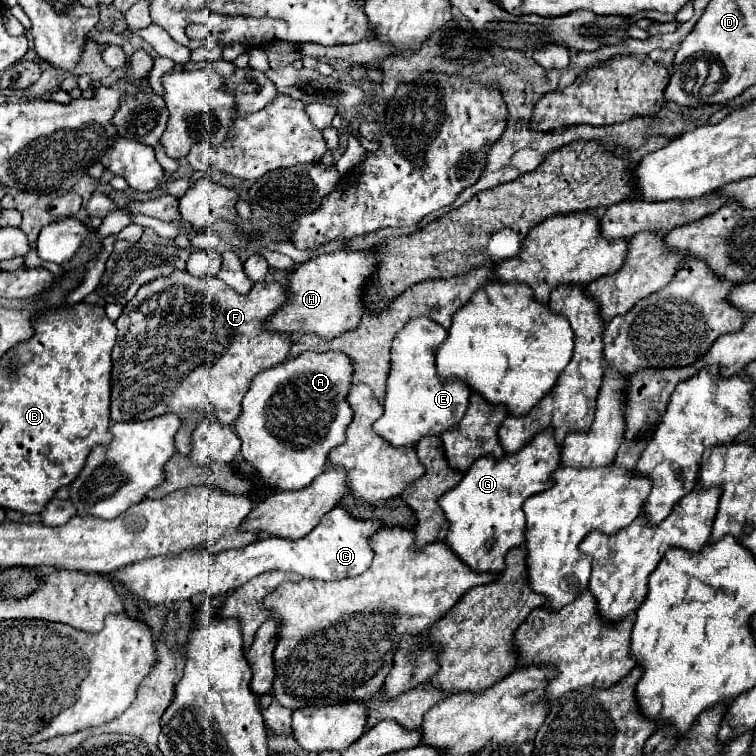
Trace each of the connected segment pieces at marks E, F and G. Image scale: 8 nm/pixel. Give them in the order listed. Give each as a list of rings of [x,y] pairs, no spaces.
[[[421,315],[411,319],[393,341],[383,415],[373,425],[373,429],[393,447],[415,445],[427,435],[441,435],[443,431],[457,427],[467,411],[471,395],[469,387],[465,387],[465,383],[457,383],[457,379],[437,375],[435,369],[435,351],[445,341],[445,335],[445,327]]]
[[[175,271],[169,277],[161,277],[155,279],[147,285],[141,287],[141,291],[125,305],[121,317],[115,321],[119,335],[117,335],[117,345],[113,349],[113,373],[111,373],[111,421],[147,421],[153,417],[159,417],[163,413],[175,411],[181,415],[181,419],[185,421],[189,417],[189,409],[197,407],[199,411],[215,411],[217,419],[225,425],[233,425],[233,421],[239,417],[241,413],[241,399],[249,389],[249,383],[253,381],[253,377],[267,367],[273,367],[277,361],[285,361],[289,357],[289,349],[293,345],[293,337],[289,333],[275,333],[275,331],[267,331],[265,329],[265,319],[271,317],[279,307],[283,307],[287,301],[287,289],[279,283],[255,283],[253,289],[247,295],[241,295],[237,291],[233,291],[231,287],[227,287],[219,277],[207,277],[207,279],[197,279],[191,277],[187,271]]]
[[[541,431],[541,435],[517,455],[505,455],[501,459],[483,455],[473,467],[469,467],[459,485],[439,499],[439,505],[451,523],[445,543],[473,571],[499,573],[505,569],[507,551],[525,541],[523,501],[553,485],[553,471],[561,463],[559,451],[561,447],[557,447],[553,435]]]

